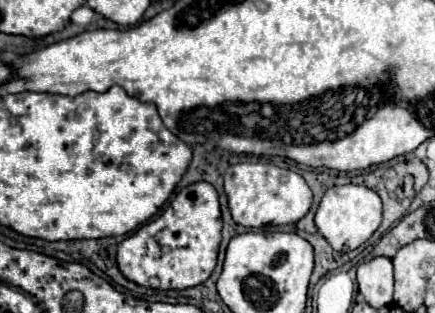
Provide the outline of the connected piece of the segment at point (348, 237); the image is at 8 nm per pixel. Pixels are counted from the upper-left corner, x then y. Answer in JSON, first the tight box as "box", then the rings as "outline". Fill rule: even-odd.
{"box":[314,185,382,251],"outline":[[[342,185],[342,187],[332,187],[324,193],[314,223],[322,237],[336,249],[336,251],[352,251],[360,247],[380,225],[382,219],[382,201],[378,193],[374,193],[368,187],[362,185]]]}

